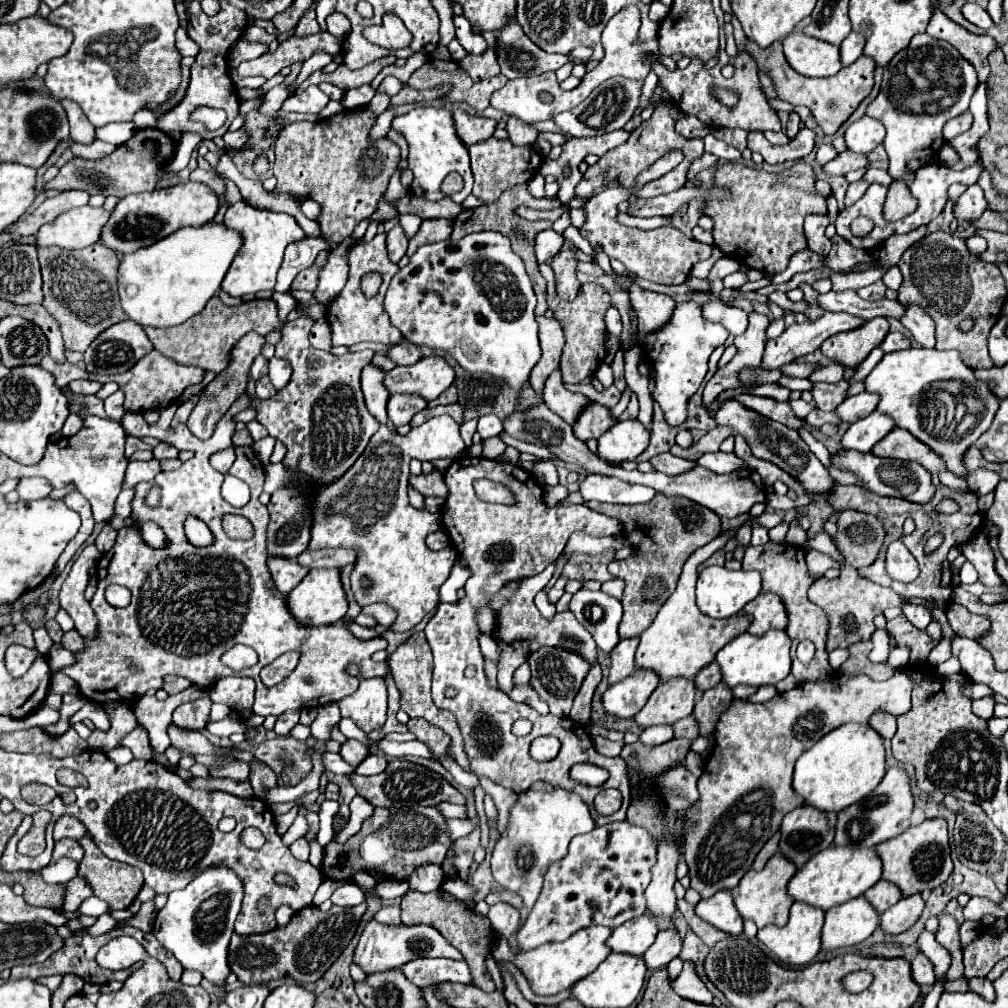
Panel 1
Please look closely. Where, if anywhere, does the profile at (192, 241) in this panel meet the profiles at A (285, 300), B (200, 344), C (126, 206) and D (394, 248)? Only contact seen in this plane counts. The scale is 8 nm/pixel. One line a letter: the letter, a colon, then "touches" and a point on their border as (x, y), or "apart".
A: apart
B: touches (185, 320)
C: touches (168, 235)
D: apart

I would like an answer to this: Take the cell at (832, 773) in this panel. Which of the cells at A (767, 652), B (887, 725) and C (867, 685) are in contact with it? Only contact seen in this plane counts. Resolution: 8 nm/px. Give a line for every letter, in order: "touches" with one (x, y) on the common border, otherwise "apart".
A: apart
B: touches (876, 731)
C: touches (810, 748)

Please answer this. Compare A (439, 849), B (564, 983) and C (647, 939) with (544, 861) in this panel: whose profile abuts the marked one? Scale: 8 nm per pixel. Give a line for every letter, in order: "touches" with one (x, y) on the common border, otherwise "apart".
A: apart
B: touches (511, 949)
C: apart

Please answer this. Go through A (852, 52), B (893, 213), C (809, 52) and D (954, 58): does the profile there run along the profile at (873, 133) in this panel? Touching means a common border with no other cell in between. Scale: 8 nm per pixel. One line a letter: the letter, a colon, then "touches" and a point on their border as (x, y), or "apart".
A: apart
B: apart
C: apart
D: touches (881, 123)

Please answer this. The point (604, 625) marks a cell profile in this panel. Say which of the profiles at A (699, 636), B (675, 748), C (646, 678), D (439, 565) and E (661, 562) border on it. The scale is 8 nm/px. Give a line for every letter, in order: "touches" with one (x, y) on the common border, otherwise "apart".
A: apart
B: apart
C: apart
D: apart
E: touches (621, 618)

